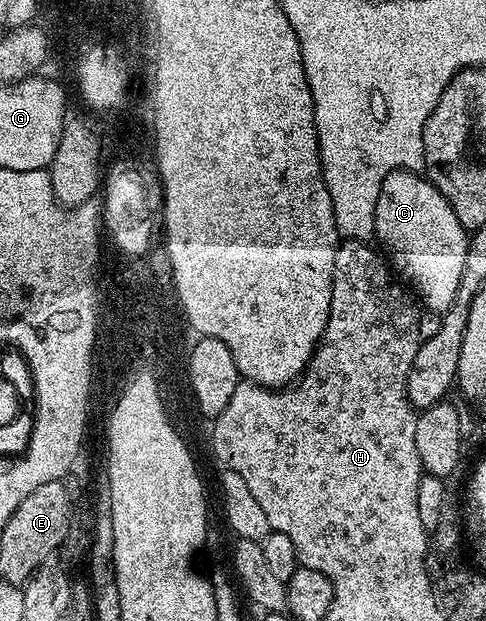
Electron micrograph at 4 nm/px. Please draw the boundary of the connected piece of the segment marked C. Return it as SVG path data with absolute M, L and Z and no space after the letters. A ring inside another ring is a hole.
M392 171L384 178L382 189L378 193L374 239L398 275L400 270L399 278L411 288L415 298L427 310L443 313L450 309L450 305L454 305L454 297L462 281L462 269L466 265L469 238L469 232L458 221L454 209L450 209L446 197L442 197L440 190L423 174L414 171Z

